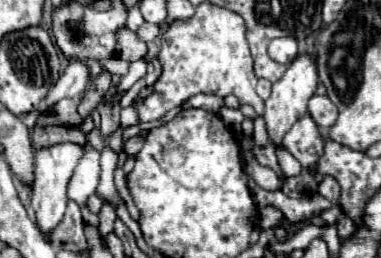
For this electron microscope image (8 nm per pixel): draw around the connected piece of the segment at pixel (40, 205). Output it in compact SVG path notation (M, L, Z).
M59 143L59 145L51 145L51 147L43 147L35 153L35 181L33 181L33 209L37 215L37 223L39 229L43 231L43 235L47 235L61 219L63 213L67 209L67 185L73 177L73 171L79 163L79 159L83 157L85 147L77 145L77 143Z

